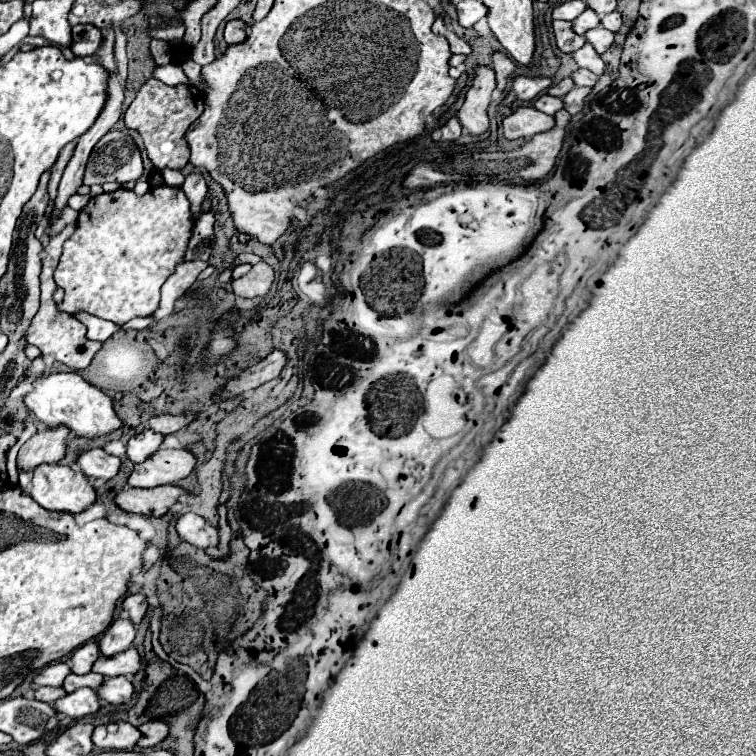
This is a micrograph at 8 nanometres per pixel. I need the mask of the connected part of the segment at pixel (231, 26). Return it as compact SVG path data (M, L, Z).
M230 20L224 28L224 40L228 44L242 44L246 40L248 24L244 20Z

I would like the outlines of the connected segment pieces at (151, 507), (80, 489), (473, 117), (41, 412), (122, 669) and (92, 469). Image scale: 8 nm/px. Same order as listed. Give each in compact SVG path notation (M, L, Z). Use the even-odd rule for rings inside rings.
M156 486L148 490L140 488L124 488L114 496L114 502L118 508L134 514L146 514L146 516L162 516L168 512L168 508L178 502L178 498L186 494L186 490L178 486Z
M40 464L32 472L32 494L44 510L82 512L94 504L96 490L80 470L64 464Z
M476 66L474 80L466 92L462 108L458 110L460 124L468 134L482 134L488 130L490 120L486 108L490 104L490 96L494 88L496 88L494 70L490 66Z
M76 372L38 376L34 380L32 392L28 392L24 396L24 404L28 406L28 410L34 412L34 416L38 420L48 422L50 426L66 424L76 436L84 436L84 438L104 436L104 434L110 434L122 426L120 418L116 416L116 412L112 408L112 398L108 394L104 394L100 388L86 382Z
M134 648L118 652L114 656L100 656L92 666L92 672L98 672L102 676L128 676L128 678L132 678L138 670L140 670L140 656Z
M102 448L94 450L82 450L76 458L76 466L88 476L88 478L102 478L110 480L120 470L120 458L106 454Z

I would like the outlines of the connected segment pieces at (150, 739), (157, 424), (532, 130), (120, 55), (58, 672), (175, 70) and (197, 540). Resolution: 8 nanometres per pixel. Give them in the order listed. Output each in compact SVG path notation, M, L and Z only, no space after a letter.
M152 720L152 722L146 722L142 726L138 726L138 730L142 732L142 738L138 740L138 748L150 748L150 746L156 746L160 740L164 740L168 736L168 724L164 722L158 722L158 720Z
M184 412L184 414L152 414L148 424L152 430L156 430L158 434L166 436L166 434L174 434L180 428L188 426L192 420L196 420L200 416L200 412Z
M518 106L508 116L502 116L502 132L508 140L530 138L552 126L554 118L532 106Z
M116 28L116 44L114 44L114 56L118 62L118 74L122 78L122 82L126 82L126 36L120 28Z
M52 662L44 670L38 670L32 678L32 686L60 686L70 674L66 662Z
M176 64L158 66L158 68L154 68L154 72L152 72L152 78L162 80L164 84L166 84L166 82L182 82L182 76L184 76L184 72L182 72L182 68L176 66Z
M186 512L182 516L176 518L176 530L180 534L182 540L198 546L198 548L208 548L208 546L216 546L216 528L208 526L204 522L202 516Z

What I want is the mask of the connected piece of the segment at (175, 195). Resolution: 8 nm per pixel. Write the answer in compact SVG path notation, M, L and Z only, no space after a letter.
M160 184L146 194L136 194L128 188L118 188L116 192L102 192L78 212L78 222L74 234L64 242L60 262L54 270L56 284L64 290L58 310L70 316L86 312L118 326L132 318L146 318L154 314L160 300L160 286L168 280L174 268L186 262L184 254L192 236L194 218L190 212L190 202L182 188Z

